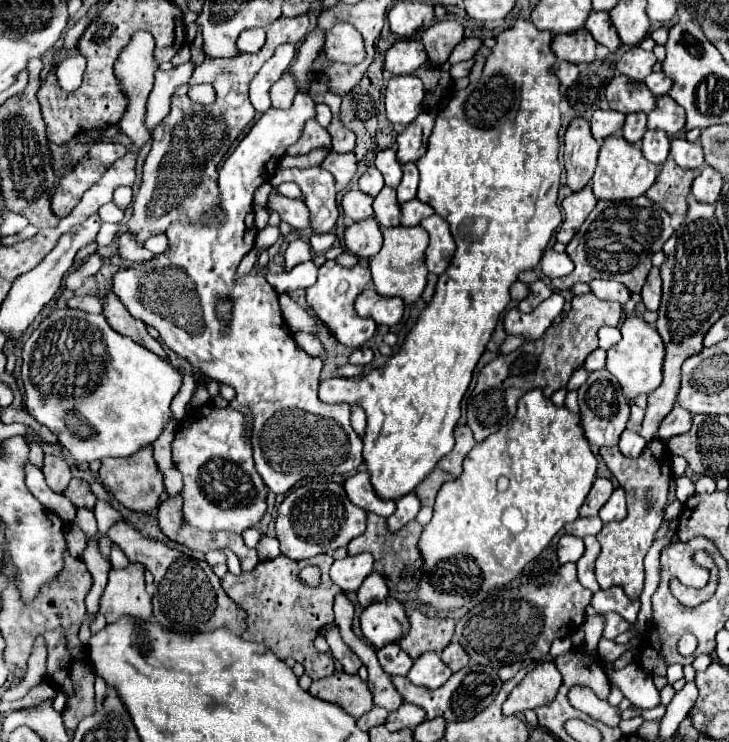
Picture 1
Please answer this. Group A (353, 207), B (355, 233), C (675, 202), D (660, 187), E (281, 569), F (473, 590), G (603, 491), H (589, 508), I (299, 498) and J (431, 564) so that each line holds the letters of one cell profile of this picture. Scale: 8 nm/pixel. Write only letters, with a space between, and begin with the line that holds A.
A
B
C D
E
F J
G H
I

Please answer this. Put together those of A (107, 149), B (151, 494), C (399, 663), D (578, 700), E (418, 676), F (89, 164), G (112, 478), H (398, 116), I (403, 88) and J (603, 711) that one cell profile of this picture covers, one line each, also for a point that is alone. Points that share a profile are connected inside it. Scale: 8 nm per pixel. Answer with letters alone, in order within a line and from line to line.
A F
B G
C
D J
E
H I

